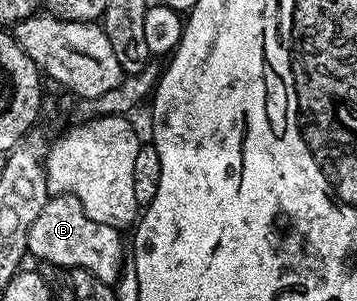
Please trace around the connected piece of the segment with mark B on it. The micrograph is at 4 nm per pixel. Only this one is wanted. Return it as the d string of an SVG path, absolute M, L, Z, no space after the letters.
M56 194L48 197L45 208L33 220L27 237L27 252L40 263L52 262L54 266L84 270L97 280L115 284L125 263L123 240L120 231L108 224L99 224L85 214L80 200L71 194Z

